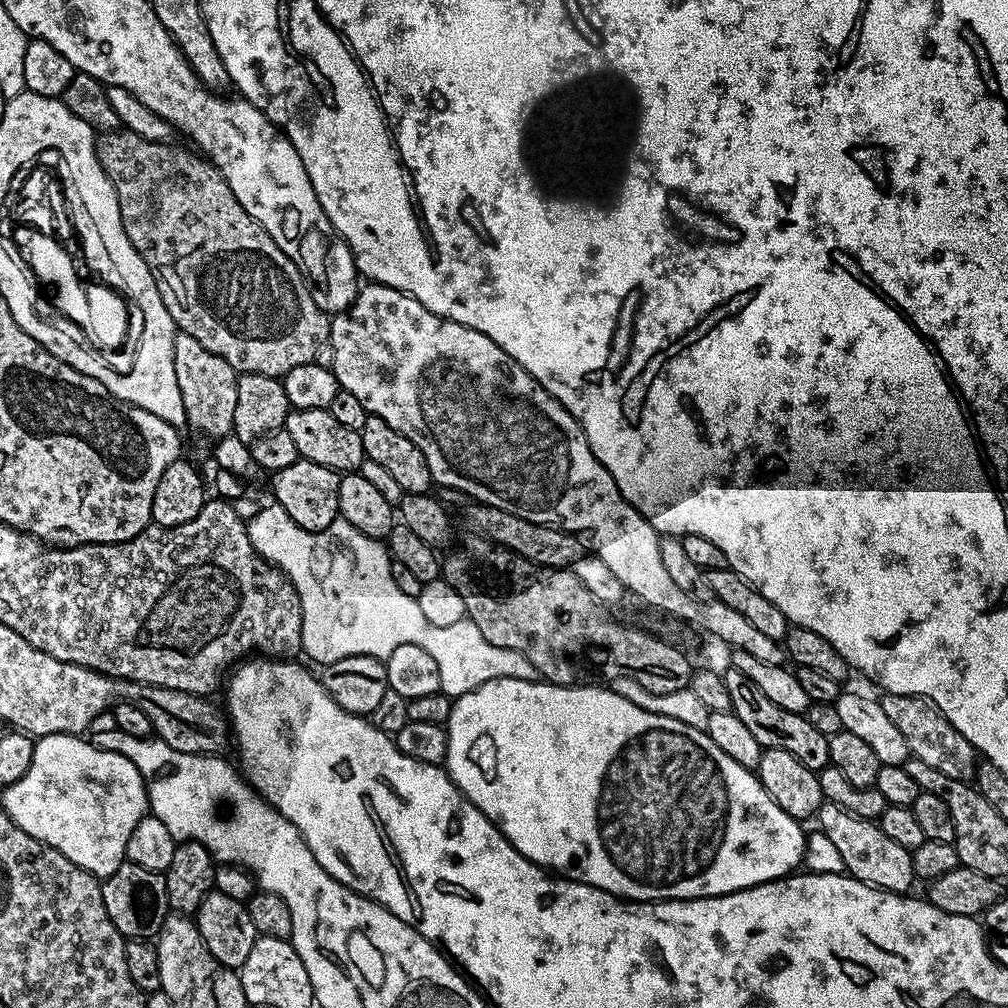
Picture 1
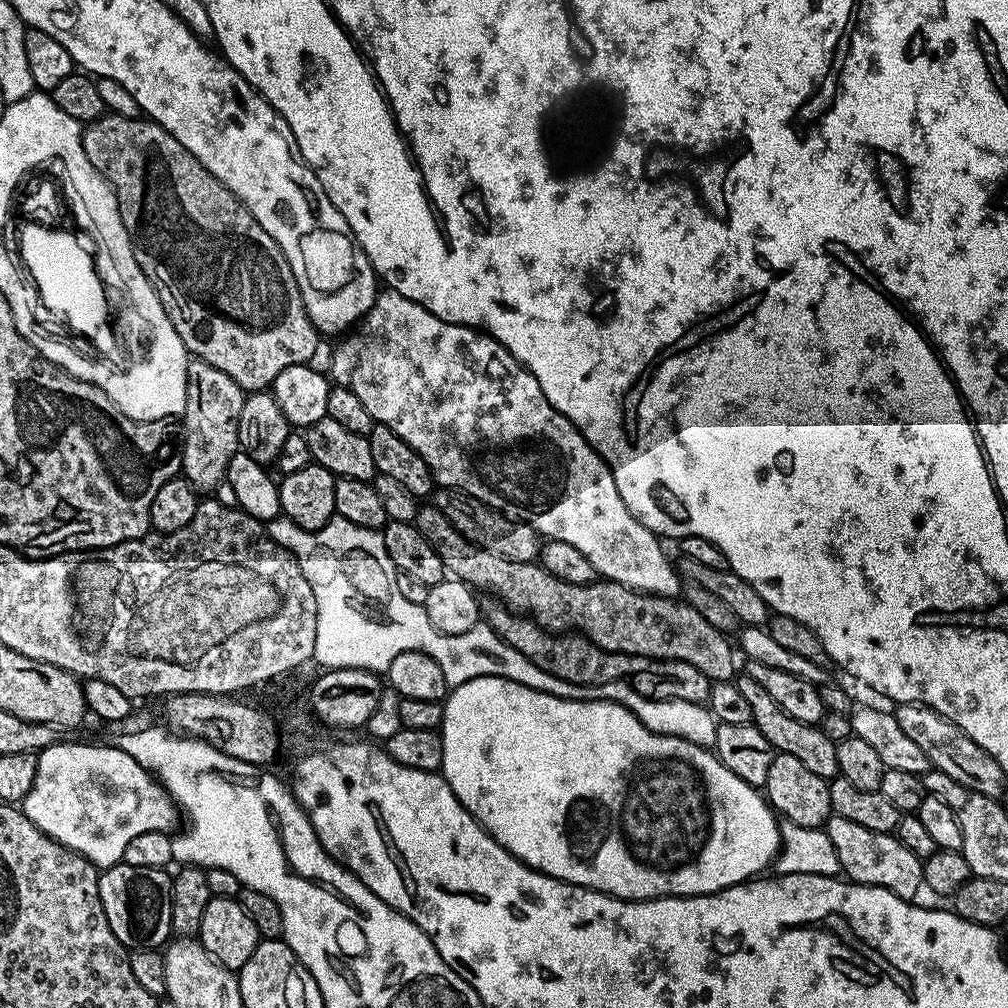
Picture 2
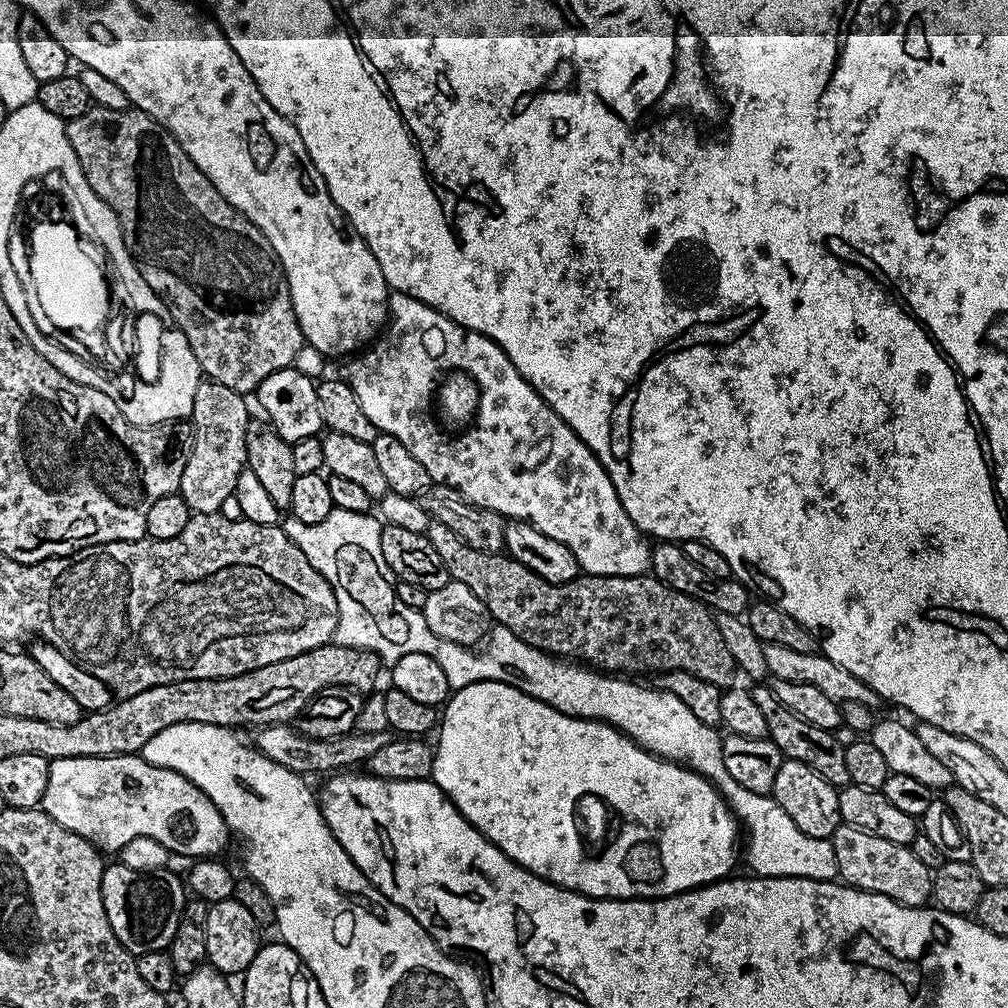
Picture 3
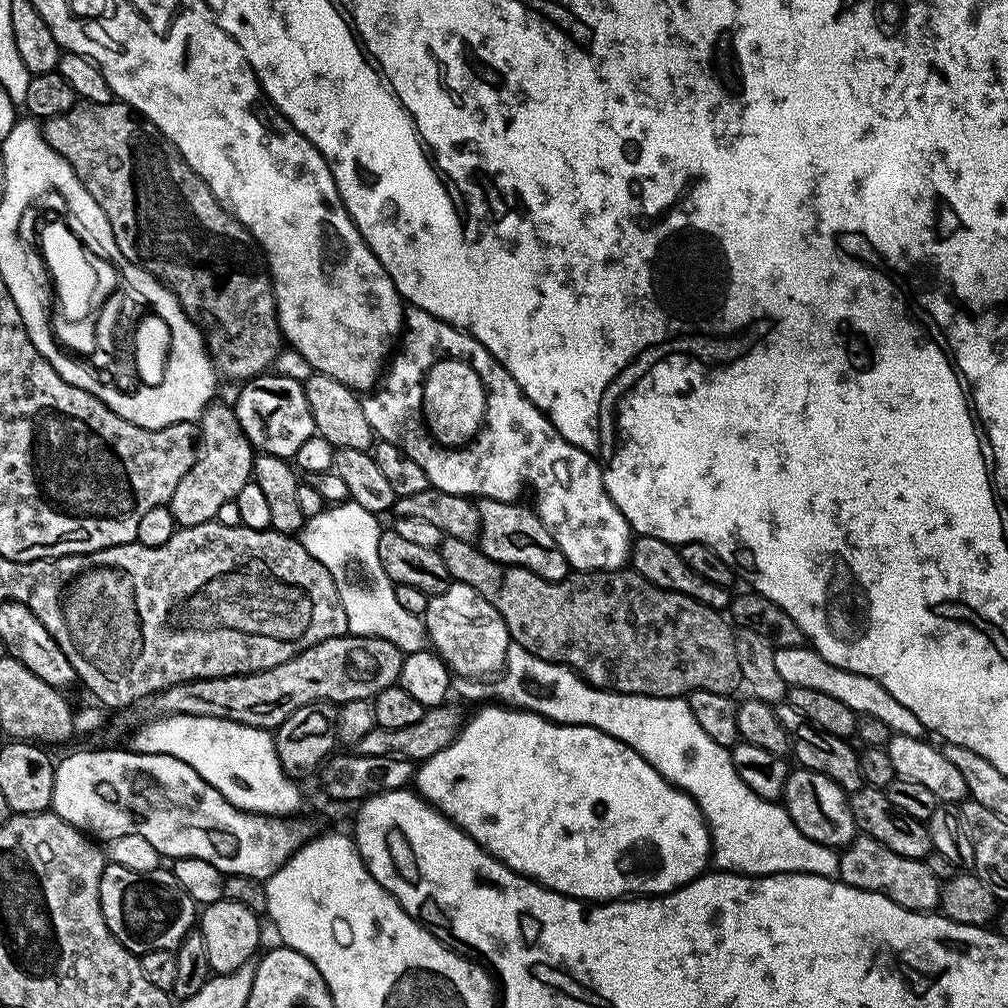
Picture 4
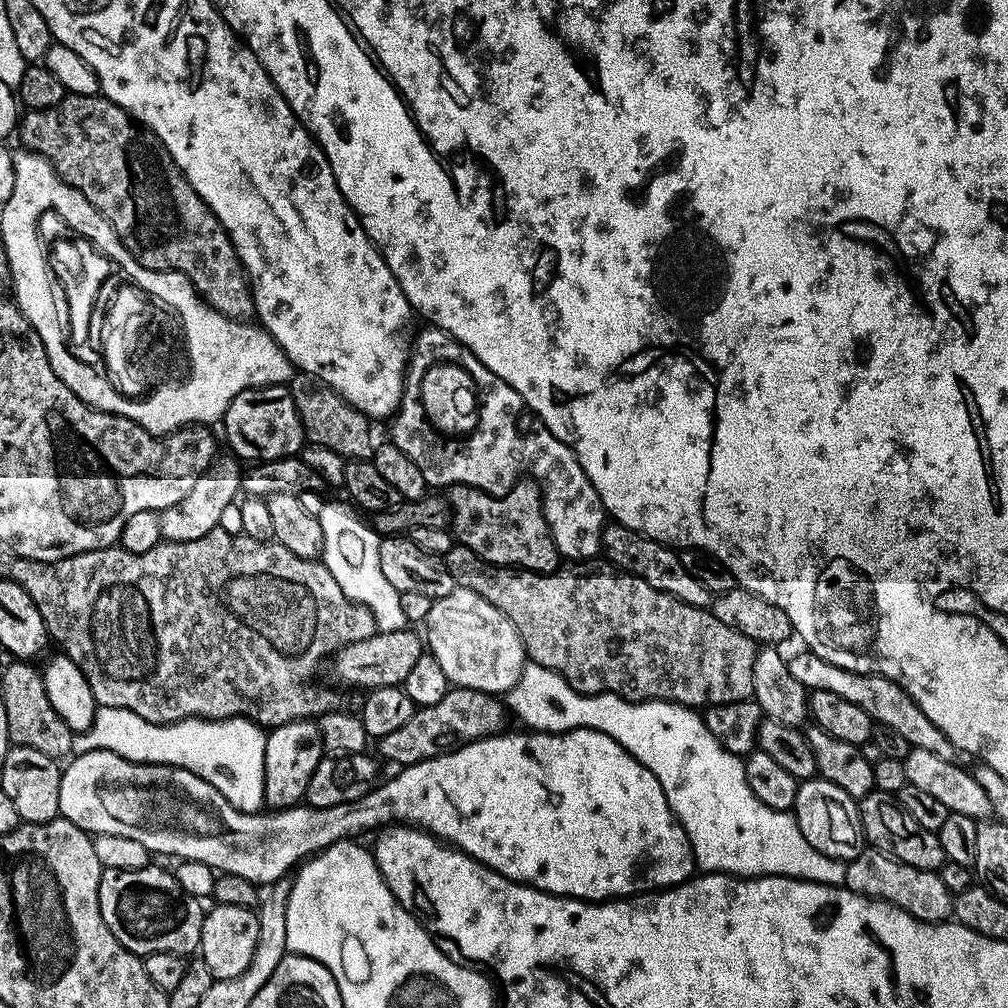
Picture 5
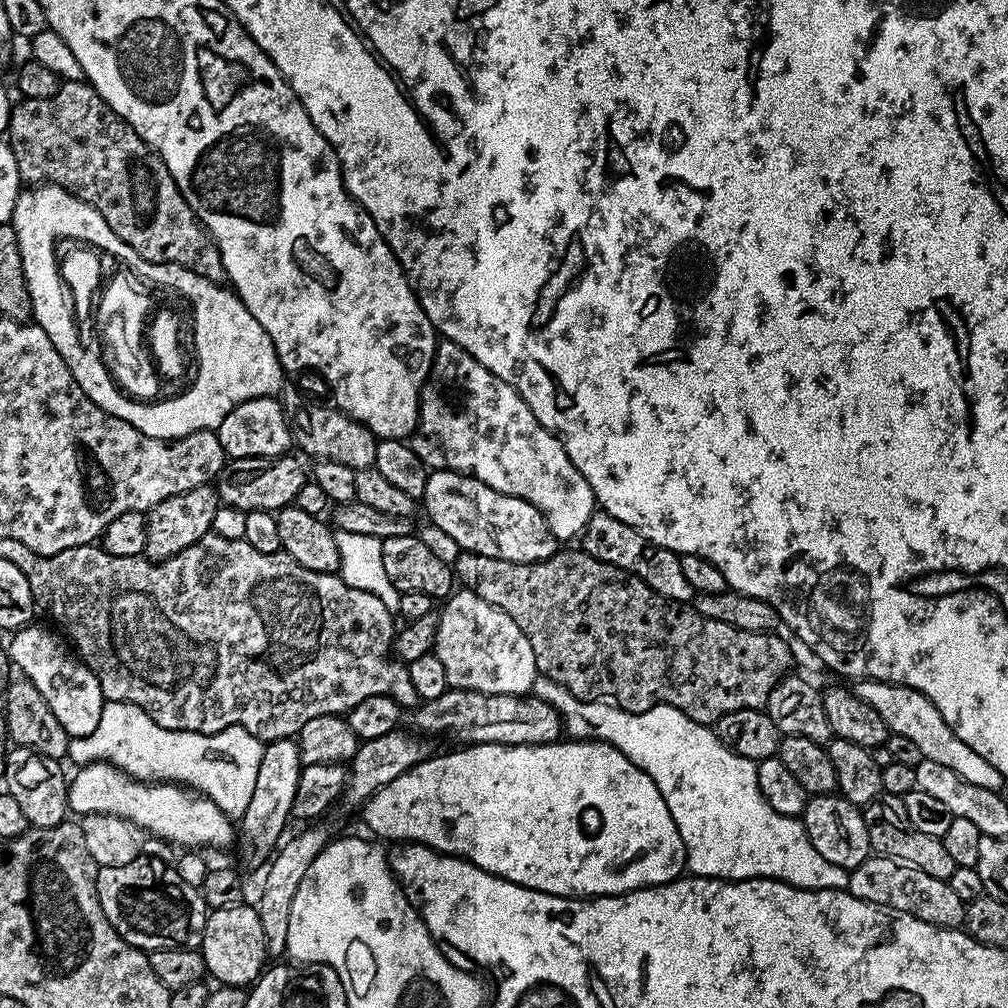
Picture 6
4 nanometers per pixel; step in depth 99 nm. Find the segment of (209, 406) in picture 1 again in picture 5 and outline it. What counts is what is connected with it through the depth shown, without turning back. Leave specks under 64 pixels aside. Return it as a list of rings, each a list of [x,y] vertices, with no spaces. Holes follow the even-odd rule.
[[[217,459],[211,468],[205,470],[194,482],[194,487],[186,493],[182,502],[174,502],[174,506],[162,509],[160,514],[160,534],[168,542],[194,542],[194,538],[202,538],[220,527],[219,519],[242,492],[242,464],[239,459]]]

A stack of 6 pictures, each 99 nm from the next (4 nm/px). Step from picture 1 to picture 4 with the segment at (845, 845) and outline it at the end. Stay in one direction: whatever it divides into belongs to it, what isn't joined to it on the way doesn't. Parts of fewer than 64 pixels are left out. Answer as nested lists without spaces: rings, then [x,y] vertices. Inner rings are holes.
[[[860,834],[851,844],[840,852],[839,879],[858,890],[877,892],[890,902],[898,902],[907,912],[935,913],[940,907],[940,886],[942,881],[931,871],[930,866],[922,860],[902,858],[894,850],[886,850],[882,842]]]

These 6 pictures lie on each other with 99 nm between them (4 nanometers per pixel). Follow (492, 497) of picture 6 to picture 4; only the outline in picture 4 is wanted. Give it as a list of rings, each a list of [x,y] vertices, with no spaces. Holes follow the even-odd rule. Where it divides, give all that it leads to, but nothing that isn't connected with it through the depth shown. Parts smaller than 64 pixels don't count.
[[[481,499],[480,538],[478,547],[492,560],[503,564],[516,564],[519,568],[530,570],[547,580],[565,580],[570,569],[562,550],[558,550],[558,542],[550,538],[550,530],[536,513],[535,507],[524,505],[524,502],[510,500]]]

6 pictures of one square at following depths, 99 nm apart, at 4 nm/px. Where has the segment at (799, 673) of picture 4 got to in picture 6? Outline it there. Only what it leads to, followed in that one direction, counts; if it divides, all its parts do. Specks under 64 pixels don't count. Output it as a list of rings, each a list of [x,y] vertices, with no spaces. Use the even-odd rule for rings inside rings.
[[[857,680],[854,691],[858,698],[862,698],[862,702],[870,702],[870,706],[878,710],[878,715],[882,722],[886,722],[889,733],[910,738],[910,742],[915,742],[918,750],[922,750],[925,760],[938,762],[938,766],[954,770],[958,778],[973,786],[982,786],[982,790],[1001,791],[1002,781],[998,770],[994,770],[994,766],[990,766],[990,762],[986,762],[982,754],[970,750],[970,746],[966,746],[966,742],[962,742],[962,738],[958,738],[958,734],[954,734],[954,730],[946,726],[942,714],[938,714],[930,698],[926,698],[918,690],[907,688],[905,684],[891,684],[881,680]]]

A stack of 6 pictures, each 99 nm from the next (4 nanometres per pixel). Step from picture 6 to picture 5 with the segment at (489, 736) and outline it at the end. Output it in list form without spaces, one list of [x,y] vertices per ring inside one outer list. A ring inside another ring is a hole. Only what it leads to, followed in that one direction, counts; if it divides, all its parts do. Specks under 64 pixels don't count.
[[[452,686],[442,702],[434,702],[434,706],[425,708],[417,707],[410,722],[404,723],[391,734],[379,737],[379,755],[393,760],[396,766],[417,764],[435,756],[444,756],[455,748],[461,748],[463,744],[473,744],[476,740],[503,733],[506,728],[504,716],[506,704],[499,695]]]

